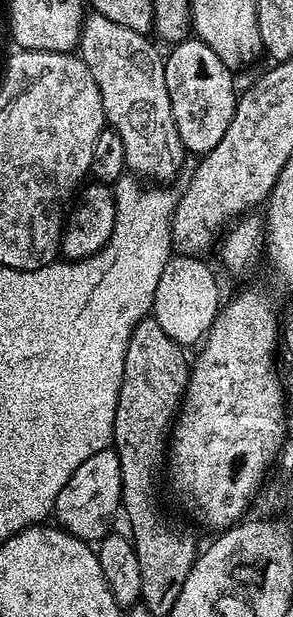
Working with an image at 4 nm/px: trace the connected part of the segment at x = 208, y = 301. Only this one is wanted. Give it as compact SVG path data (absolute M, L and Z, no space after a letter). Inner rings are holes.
M171 256L160 275L160 283L156 287L152 316L160 323L168 335L180 346L197 346L209 333L212 323L218 317L220 300L218 301L218 281L207 262L200 257Z

